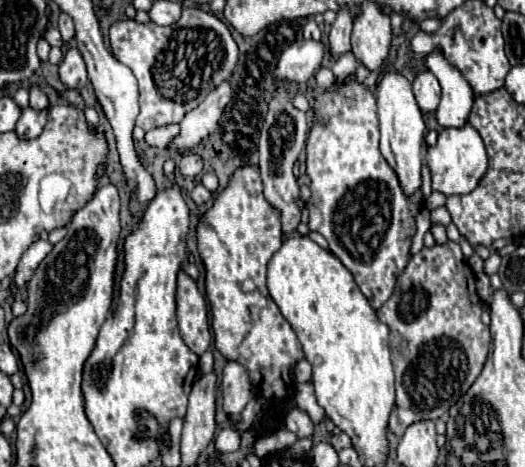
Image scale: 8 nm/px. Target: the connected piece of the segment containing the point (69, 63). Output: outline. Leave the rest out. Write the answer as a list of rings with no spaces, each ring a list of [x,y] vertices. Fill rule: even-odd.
[[[70,48],[64,54],[64,60],[60,64],[60,80],[66,88],[78,90],[78,92],[88,84],[86,64],[84,64],[84,60],[76,48]]]

